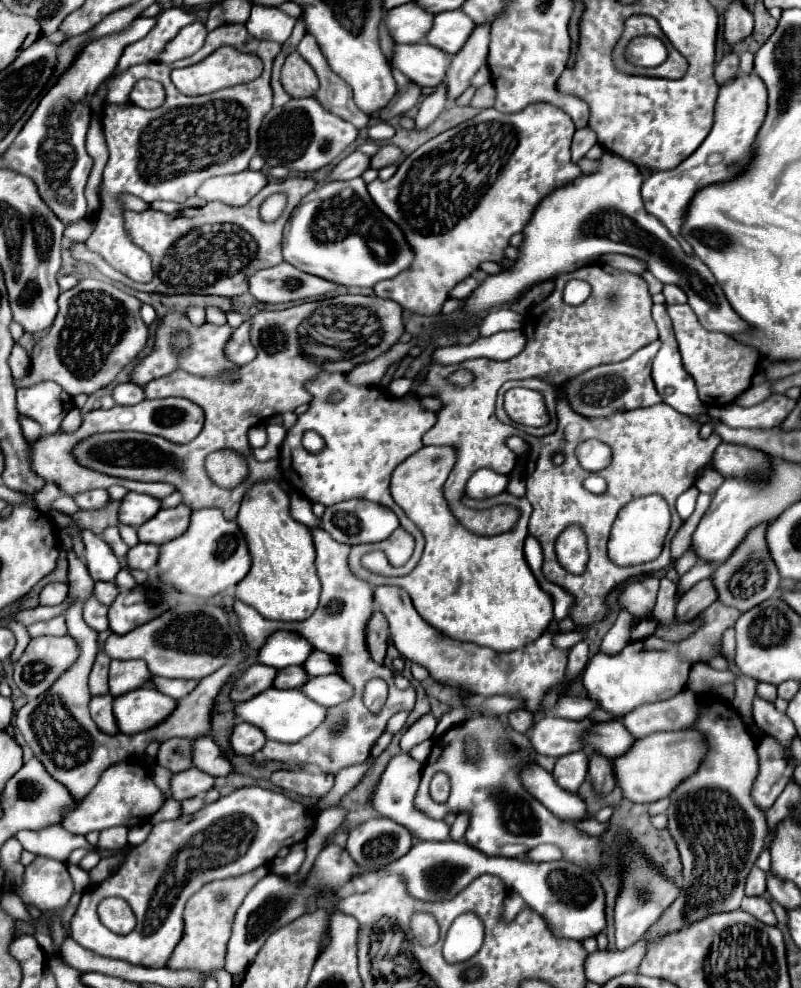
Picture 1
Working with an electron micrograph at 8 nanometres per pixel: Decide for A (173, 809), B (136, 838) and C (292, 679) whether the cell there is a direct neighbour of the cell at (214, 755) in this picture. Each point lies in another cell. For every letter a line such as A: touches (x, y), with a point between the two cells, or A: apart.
A: apart
B: apart
C: apart

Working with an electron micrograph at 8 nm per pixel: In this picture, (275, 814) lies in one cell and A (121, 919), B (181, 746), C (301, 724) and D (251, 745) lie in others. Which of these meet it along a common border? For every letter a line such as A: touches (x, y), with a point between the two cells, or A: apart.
A: touches (106, 926)
B: apart
C: apart
D: apart

